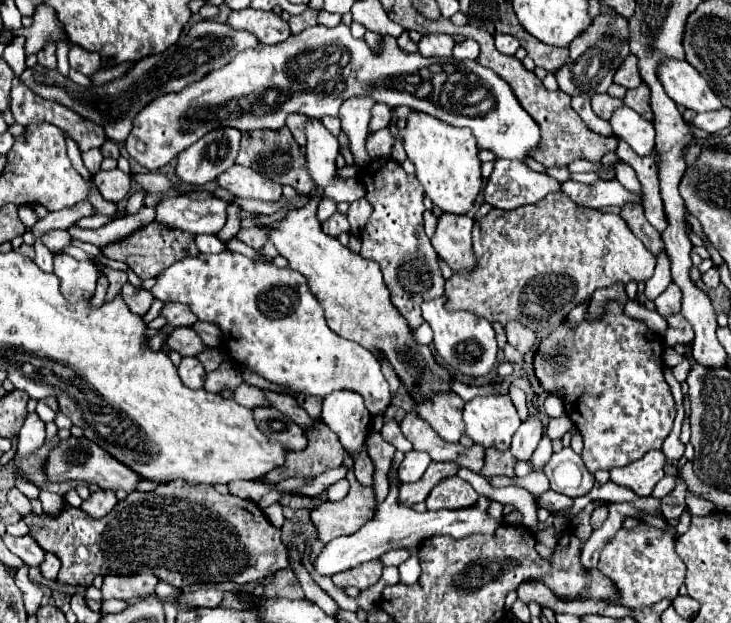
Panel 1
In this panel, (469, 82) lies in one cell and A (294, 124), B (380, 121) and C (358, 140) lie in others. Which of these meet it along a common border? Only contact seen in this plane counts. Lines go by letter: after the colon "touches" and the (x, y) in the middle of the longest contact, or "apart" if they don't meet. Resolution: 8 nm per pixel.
A: touches (295, 113)
B: touches (384, 103)
C: touches (355, 96)

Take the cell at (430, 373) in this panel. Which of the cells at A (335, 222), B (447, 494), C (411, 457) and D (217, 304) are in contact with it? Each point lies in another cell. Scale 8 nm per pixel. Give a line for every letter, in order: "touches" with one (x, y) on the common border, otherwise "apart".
A: touches (326, 232)
B: apart
C: apart
D: touches (324, 314)

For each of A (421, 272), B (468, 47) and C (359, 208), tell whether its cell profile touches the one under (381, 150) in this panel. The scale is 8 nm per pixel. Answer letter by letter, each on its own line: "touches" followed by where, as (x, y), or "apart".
A: touches (381, 158)
B: apart
C: apart

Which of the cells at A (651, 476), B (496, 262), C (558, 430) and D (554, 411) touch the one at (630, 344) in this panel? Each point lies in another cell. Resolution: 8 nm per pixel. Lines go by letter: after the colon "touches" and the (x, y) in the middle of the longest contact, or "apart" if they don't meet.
A: touches (635, 459)
B: touches (555, 329)
C: touches (570, 419)
D: touches (563, 403)

